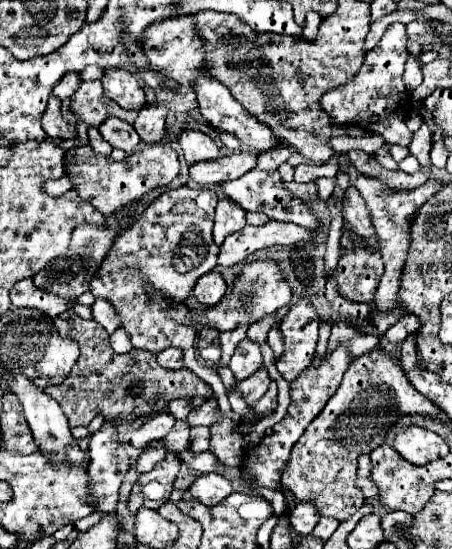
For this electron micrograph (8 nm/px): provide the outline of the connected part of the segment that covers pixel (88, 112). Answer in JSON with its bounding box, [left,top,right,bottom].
[70,80,138,128]

